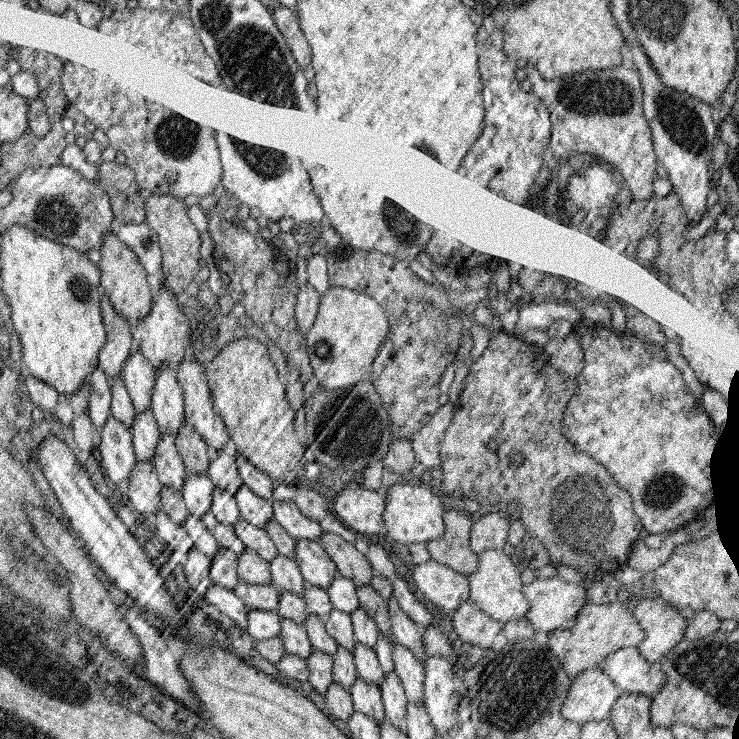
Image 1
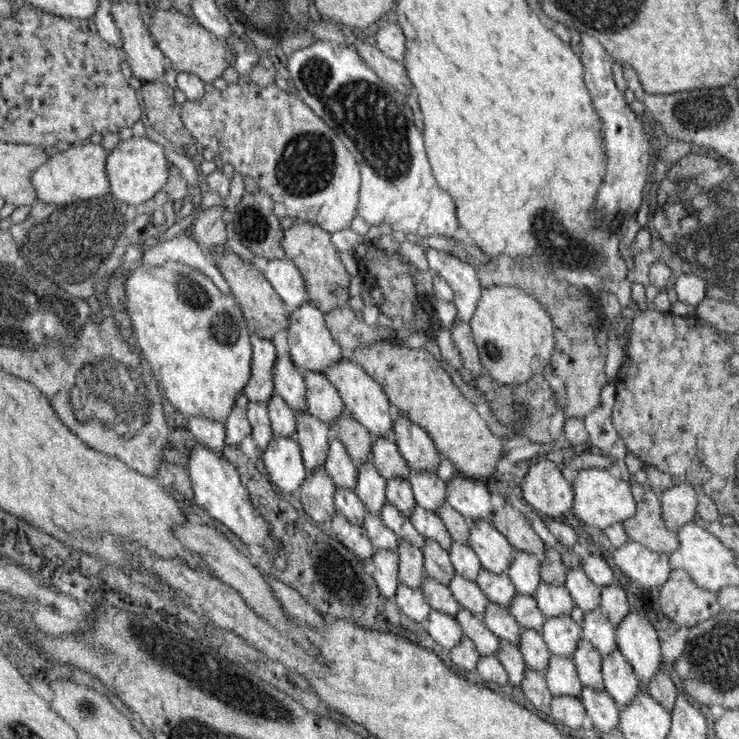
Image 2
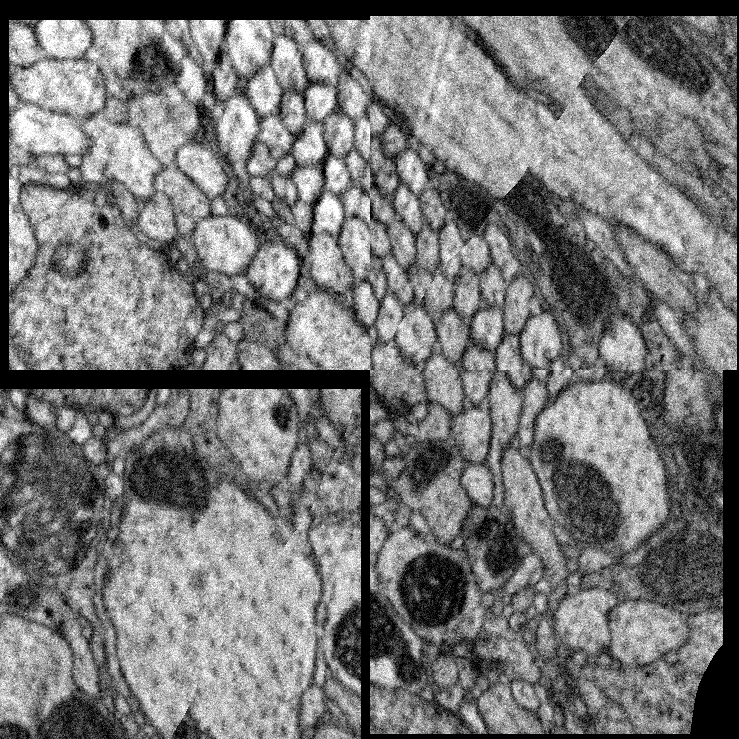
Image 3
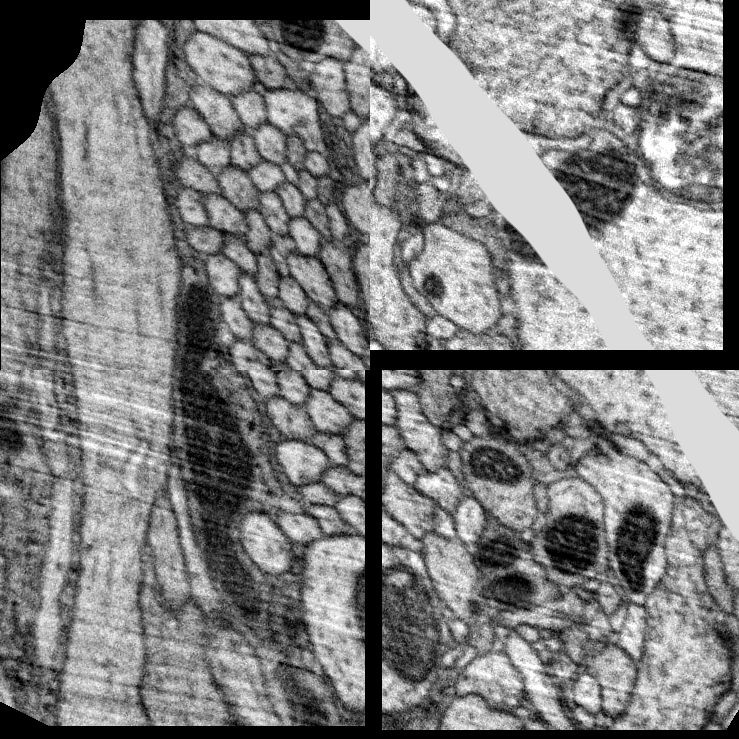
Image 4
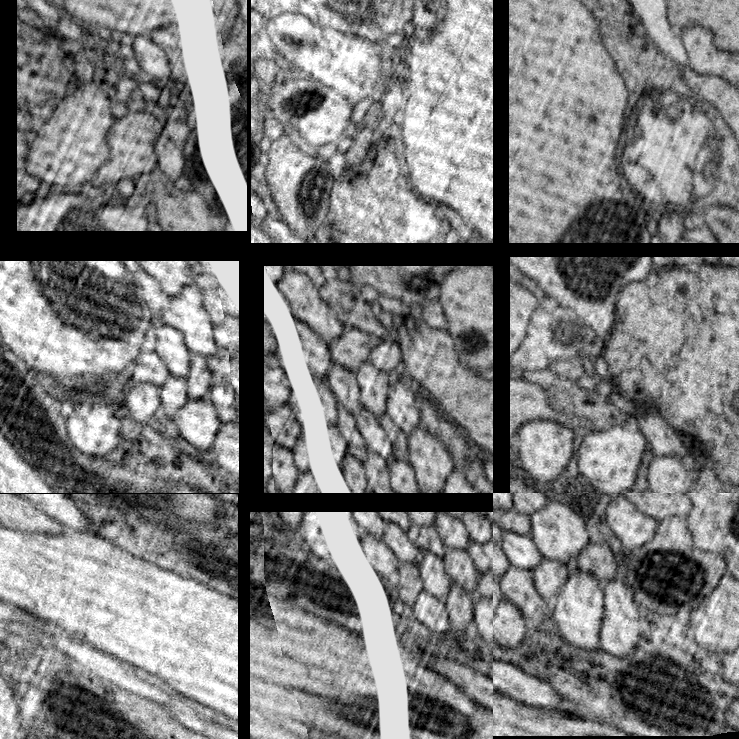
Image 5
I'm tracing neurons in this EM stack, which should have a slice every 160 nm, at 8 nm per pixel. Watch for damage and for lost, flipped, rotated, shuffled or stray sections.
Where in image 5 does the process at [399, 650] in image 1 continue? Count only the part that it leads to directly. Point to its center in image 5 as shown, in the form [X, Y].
[520, 550]

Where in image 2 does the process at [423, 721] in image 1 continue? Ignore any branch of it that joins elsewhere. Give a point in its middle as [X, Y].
[620, 681]

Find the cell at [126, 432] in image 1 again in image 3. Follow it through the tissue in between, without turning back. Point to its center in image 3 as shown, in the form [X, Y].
[540, 342]

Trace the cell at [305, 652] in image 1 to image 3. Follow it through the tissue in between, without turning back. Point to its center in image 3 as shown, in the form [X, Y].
[386, 181]

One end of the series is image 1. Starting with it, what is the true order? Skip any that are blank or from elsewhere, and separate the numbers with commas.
1, 2, 3, 4, 5

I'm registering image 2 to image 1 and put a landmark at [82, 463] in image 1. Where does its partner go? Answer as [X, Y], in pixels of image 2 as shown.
[258, 501]

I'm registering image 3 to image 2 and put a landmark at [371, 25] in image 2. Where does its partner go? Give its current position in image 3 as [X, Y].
[343, 728]

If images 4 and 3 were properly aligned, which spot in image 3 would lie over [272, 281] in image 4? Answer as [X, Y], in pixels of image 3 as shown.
[387, 233]

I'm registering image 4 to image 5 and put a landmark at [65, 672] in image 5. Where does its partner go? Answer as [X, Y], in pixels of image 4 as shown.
[38, 468]

